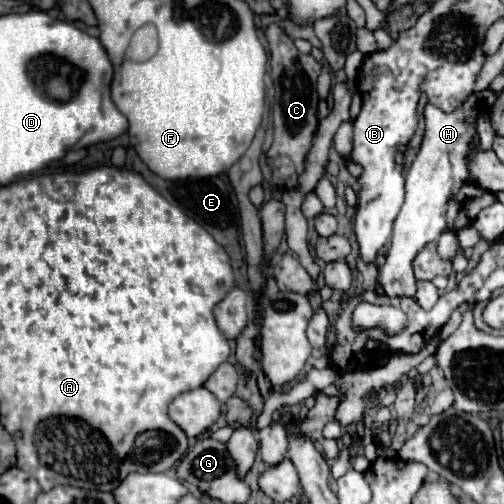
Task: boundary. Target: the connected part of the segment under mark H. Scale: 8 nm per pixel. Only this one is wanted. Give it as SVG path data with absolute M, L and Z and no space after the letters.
M494 90L474 92L466 98L466 102L454 112L440 112L436 106L428 104L424 108L426 132L410 170L408 170L408 188L406 200L400 208L400 214L394 222L390 248L386 254L386 264L380 270L380 282L386 288L388 296L414 296L416 294L416 278L412 272L412 260L420 248L428 242L438 240L446 228L446 208L450 196L454 196L468 180L470 180L470 160L476 152L476 128L466 122L468 118L478 118L488 114L488 110L498 100Z

